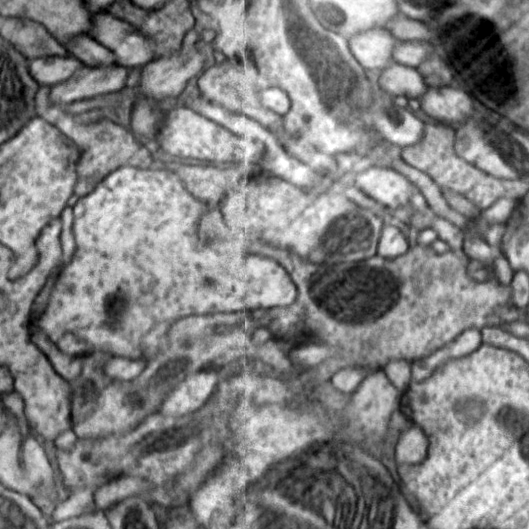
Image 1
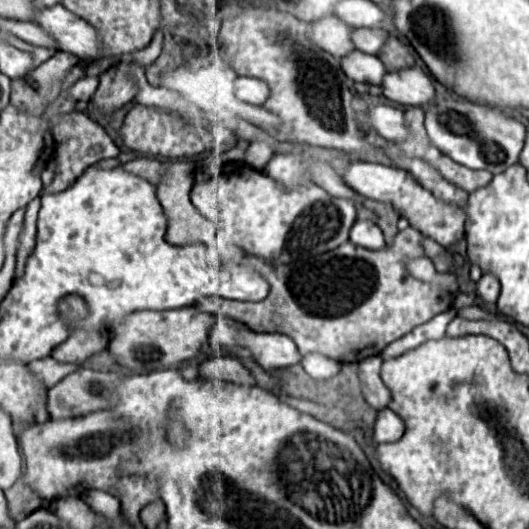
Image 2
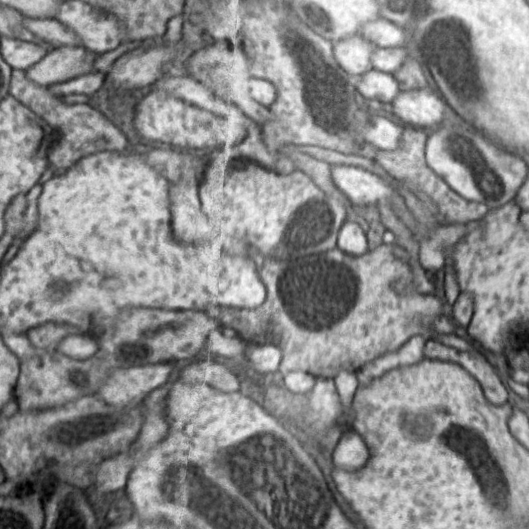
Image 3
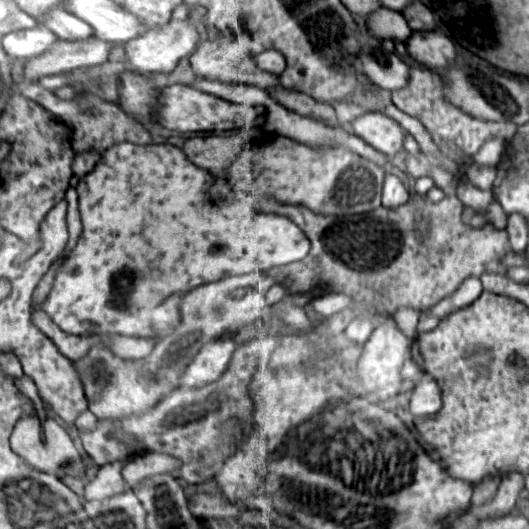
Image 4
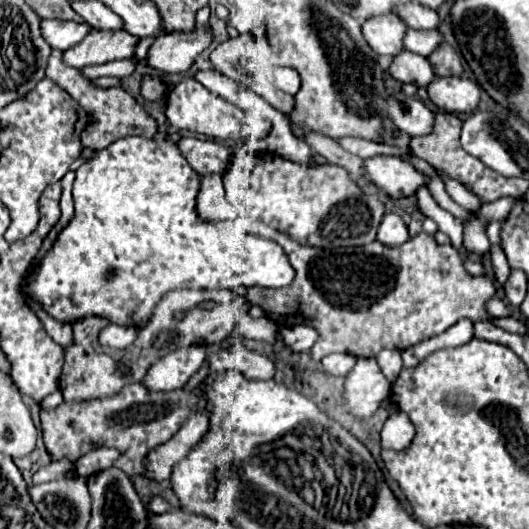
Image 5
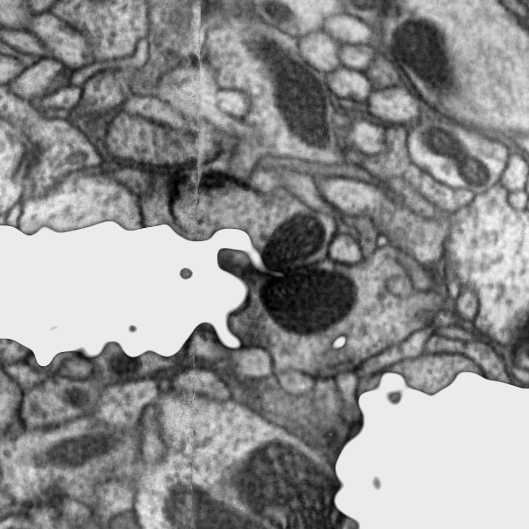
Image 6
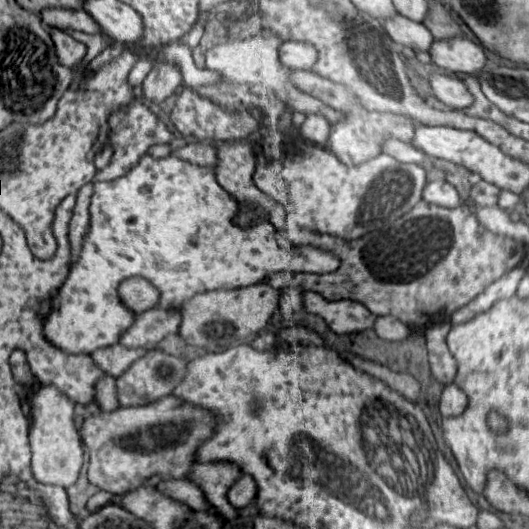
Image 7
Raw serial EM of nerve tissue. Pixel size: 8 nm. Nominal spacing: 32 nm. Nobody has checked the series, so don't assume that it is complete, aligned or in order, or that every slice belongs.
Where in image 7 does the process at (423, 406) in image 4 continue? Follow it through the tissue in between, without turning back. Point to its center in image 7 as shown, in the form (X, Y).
(453, 402)

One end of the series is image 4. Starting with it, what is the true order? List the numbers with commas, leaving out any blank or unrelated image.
4, 1, 5, 3, 6, 2, 7

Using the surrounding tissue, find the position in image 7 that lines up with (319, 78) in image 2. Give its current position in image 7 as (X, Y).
(365, 40)

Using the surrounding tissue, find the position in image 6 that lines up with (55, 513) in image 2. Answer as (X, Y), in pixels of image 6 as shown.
(26, 519)

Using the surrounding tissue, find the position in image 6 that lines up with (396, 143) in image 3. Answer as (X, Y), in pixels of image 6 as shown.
(377, 144)

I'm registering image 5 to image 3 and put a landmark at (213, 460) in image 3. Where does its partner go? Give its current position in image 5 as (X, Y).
(255, 457)

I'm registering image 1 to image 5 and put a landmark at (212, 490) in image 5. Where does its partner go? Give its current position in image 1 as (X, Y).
(231, 515)

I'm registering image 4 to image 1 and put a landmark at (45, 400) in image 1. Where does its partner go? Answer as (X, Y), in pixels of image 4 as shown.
(56, 382)

